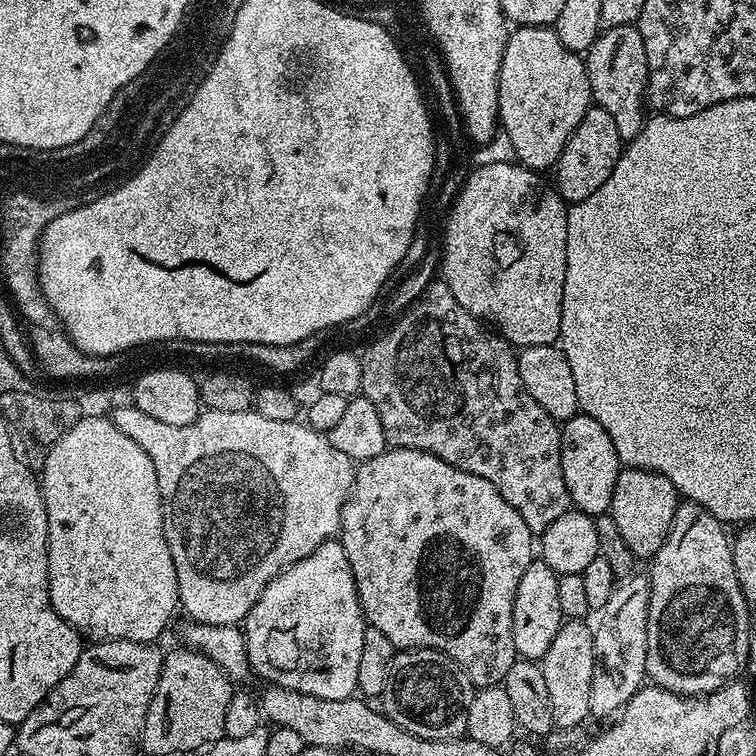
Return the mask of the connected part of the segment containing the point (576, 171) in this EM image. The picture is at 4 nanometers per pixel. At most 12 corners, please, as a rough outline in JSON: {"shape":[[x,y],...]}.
{"shape":[[589,107],[554,165],[569,205],[610,178],[622,155],[617,123]]}

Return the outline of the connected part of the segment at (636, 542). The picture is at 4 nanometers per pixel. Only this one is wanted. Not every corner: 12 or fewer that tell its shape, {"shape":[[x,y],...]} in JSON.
{"shape":[[621,467],[610,513],[636,558],[666,542],[678,507],[661,472]]}

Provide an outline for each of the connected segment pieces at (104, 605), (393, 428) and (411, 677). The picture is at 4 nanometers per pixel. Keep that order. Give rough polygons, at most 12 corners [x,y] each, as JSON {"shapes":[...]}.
{"shapes":[[[107,415],[42,469],[50,602],[156,642],[180,603],[158,478]],[[443,278],[363,353],[394,448],[570,511],[561,425]],[[397,651],[382,711],[427,740],[469,731],[474,685],[445,652]]]}

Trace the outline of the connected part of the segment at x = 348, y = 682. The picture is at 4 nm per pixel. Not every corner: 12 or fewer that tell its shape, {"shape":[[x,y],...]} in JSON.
{"shape":[[339,539],[242,622],[269,685],[350,700],[366,627]]}

